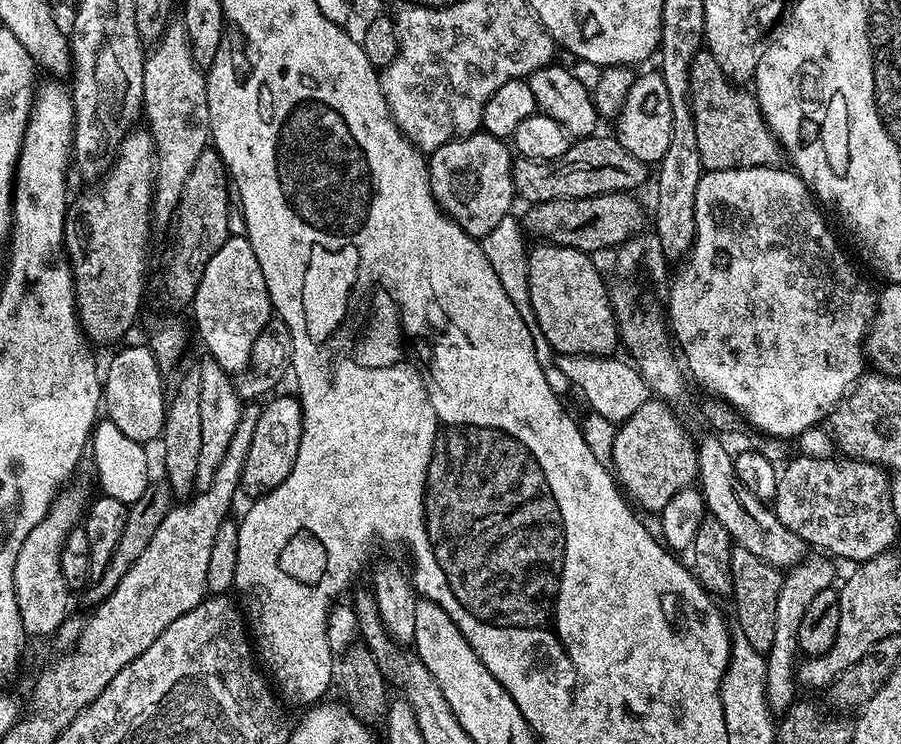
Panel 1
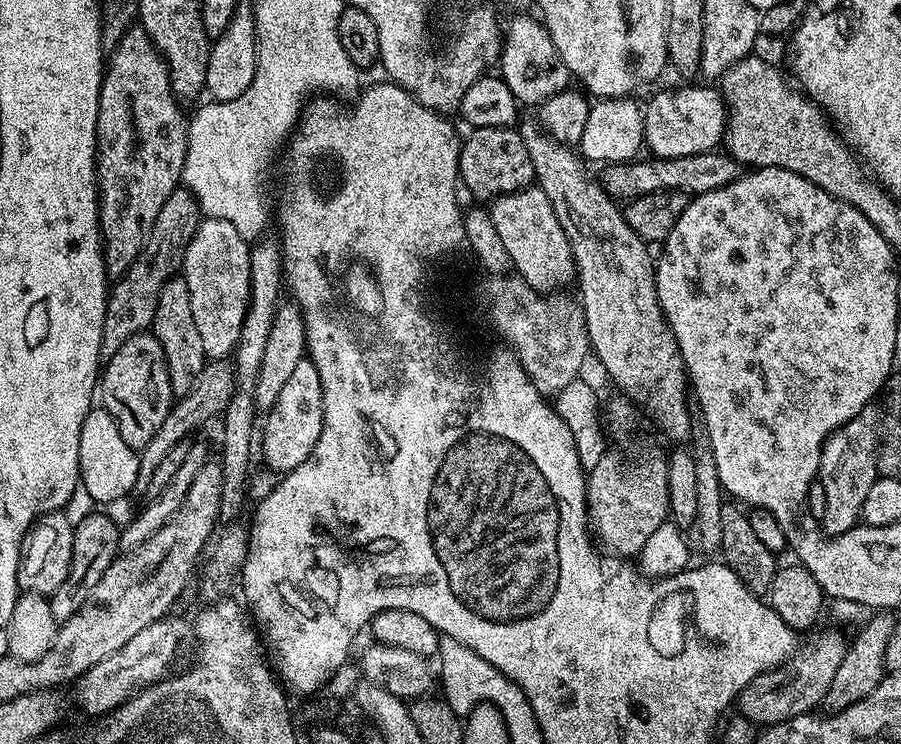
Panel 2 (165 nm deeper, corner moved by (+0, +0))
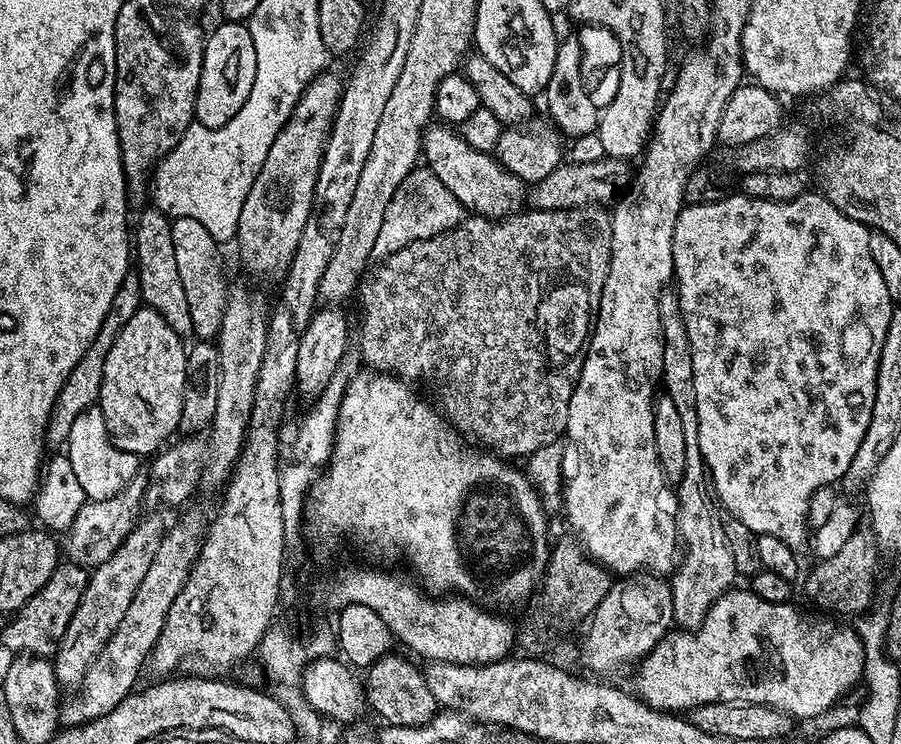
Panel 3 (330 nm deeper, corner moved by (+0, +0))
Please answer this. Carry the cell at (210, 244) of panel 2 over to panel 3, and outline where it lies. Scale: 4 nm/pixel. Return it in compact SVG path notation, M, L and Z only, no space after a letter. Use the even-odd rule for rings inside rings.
M178 216L172 220L174 234L174 259L178 262L178 275L186 289L186 302L190 302L190 318L193 333L199 339L215 341L226 310L230 283L224 277L224 264L220 261L221 249L206 226L189 216Z

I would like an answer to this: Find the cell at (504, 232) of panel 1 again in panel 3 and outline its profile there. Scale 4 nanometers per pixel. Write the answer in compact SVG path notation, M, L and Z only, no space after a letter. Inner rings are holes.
M417 165L399 184L386 206L382 227L371 250L372 260L383 262L414 241L437 237L440 233L456 228L465 218L464 205L442 184L441 179L427 165Z

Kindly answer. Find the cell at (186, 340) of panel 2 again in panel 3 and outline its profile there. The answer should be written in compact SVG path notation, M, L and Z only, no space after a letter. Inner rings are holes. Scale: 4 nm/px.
M153 206L146 207L140 217L135 217L134 231L130 240L134 245L134 275L140 283L140 299L147 307L162 314L166 326L174 330L181 338L193 335L190 318L190 302L186 302L186 289L182 287L182 278L178 275L178 262L174 259L174 234L172 220Z

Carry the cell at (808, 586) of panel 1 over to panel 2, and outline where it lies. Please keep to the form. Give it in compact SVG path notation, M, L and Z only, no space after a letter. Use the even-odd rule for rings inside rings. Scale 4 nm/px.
M879 407L863 408L850 423L832 433L824 444L820 455L818 486L824 492L822 527L826 536L841 536L861 523L862 502L866 502L870 486L874 486L878 479L876 450L881 423L882 412Z

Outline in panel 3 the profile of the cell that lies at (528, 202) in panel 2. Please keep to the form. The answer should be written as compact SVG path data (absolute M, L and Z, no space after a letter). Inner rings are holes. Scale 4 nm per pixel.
M429 126L425 128L422 139L422 160L441 179L442 184L450 190L450 193L454 194L458 202L477 216L486 216L490 220L502 220L519 213L525 207L526 185L524 181L510 174L510 170L503 168L492 152L483 152L470 146L470 142L465 140L455 127Z

